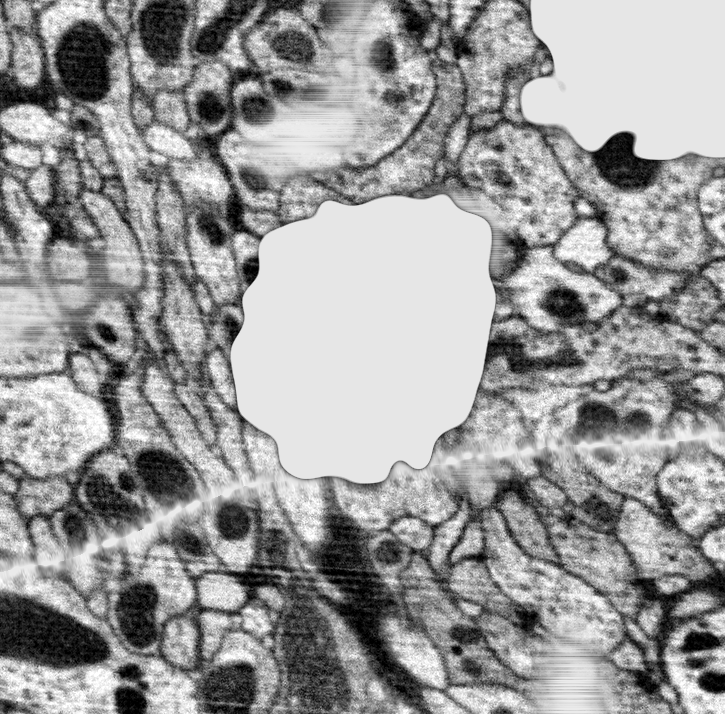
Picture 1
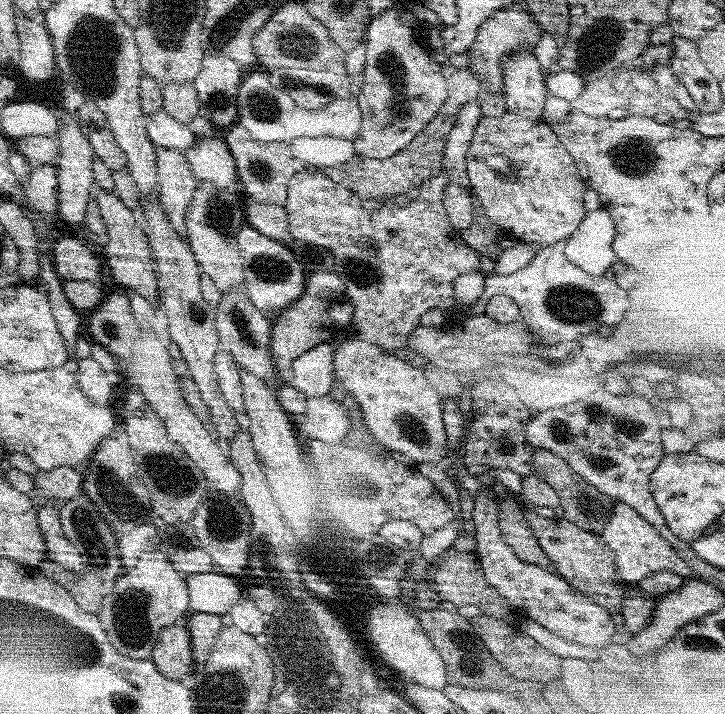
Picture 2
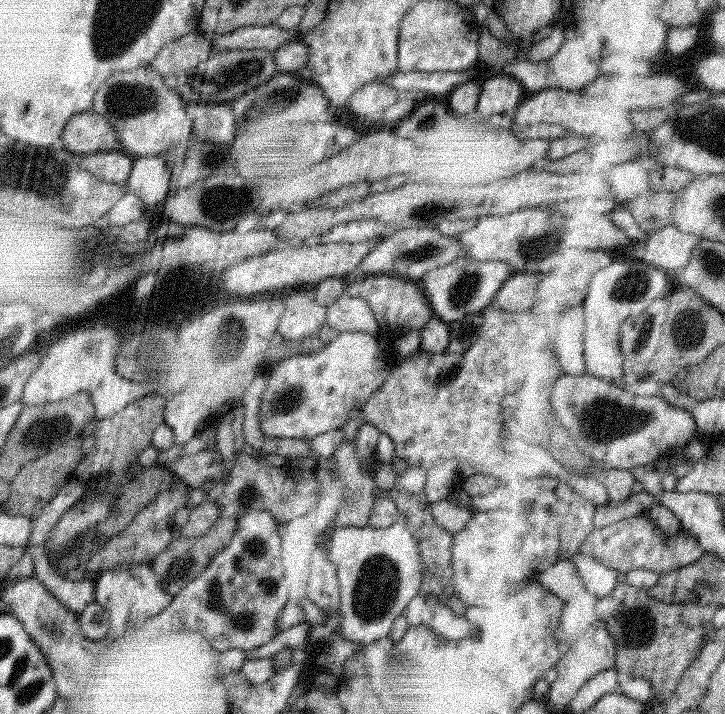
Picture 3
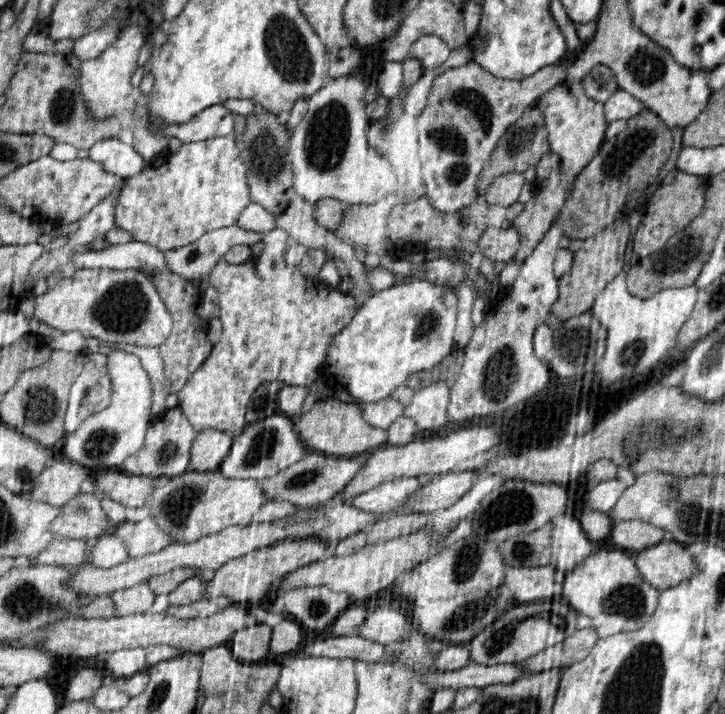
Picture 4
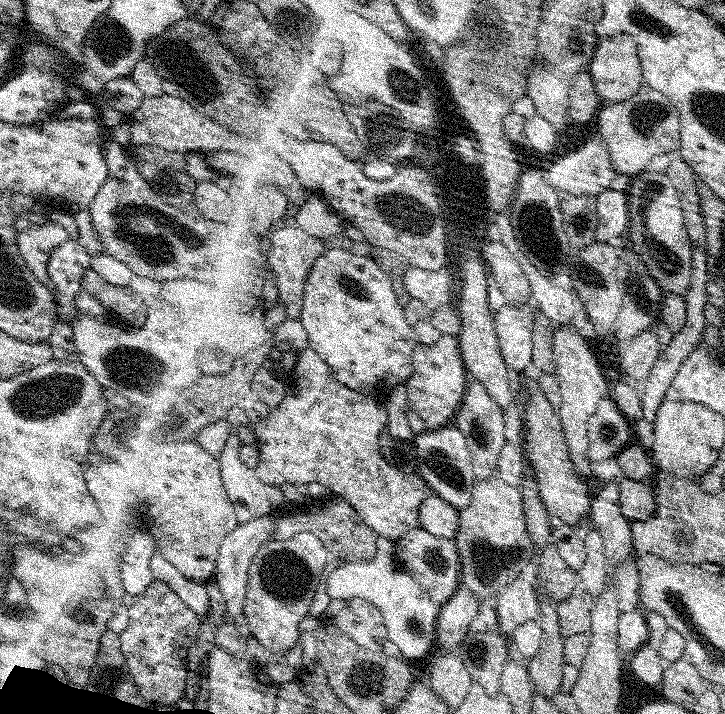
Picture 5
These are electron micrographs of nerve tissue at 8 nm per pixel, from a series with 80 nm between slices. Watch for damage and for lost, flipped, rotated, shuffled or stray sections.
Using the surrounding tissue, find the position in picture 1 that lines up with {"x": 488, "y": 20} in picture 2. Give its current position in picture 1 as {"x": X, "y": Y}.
{"x": 481, "y": 21}

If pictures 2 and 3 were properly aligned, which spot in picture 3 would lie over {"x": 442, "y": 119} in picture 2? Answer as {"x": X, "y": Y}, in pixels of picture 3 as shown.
{"x": 588, "y": 462}

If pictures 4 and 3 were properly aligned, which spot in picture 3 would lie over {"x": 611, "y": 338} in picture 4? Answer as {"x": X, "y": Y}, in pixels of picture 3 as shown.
{"x": 111, "y": 363}

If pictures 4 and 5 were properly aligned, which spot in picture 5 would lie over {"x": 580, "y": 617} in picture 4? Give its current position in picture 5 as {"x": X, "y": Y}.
{"x": 654, "y": 170}

